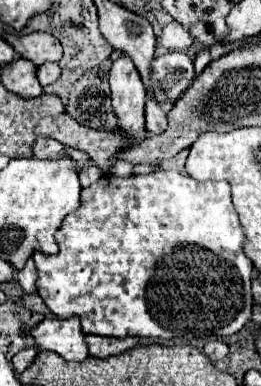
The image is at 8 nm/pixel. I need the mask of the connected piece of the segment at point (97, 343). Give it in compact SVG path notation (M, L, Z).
M86 335L86 345L90 349L92 357L98 359L106 359L110 355L120 355L132 347L138 345L136 337L124 337L124 339L116 339L116 337L100 337L100 335Z

